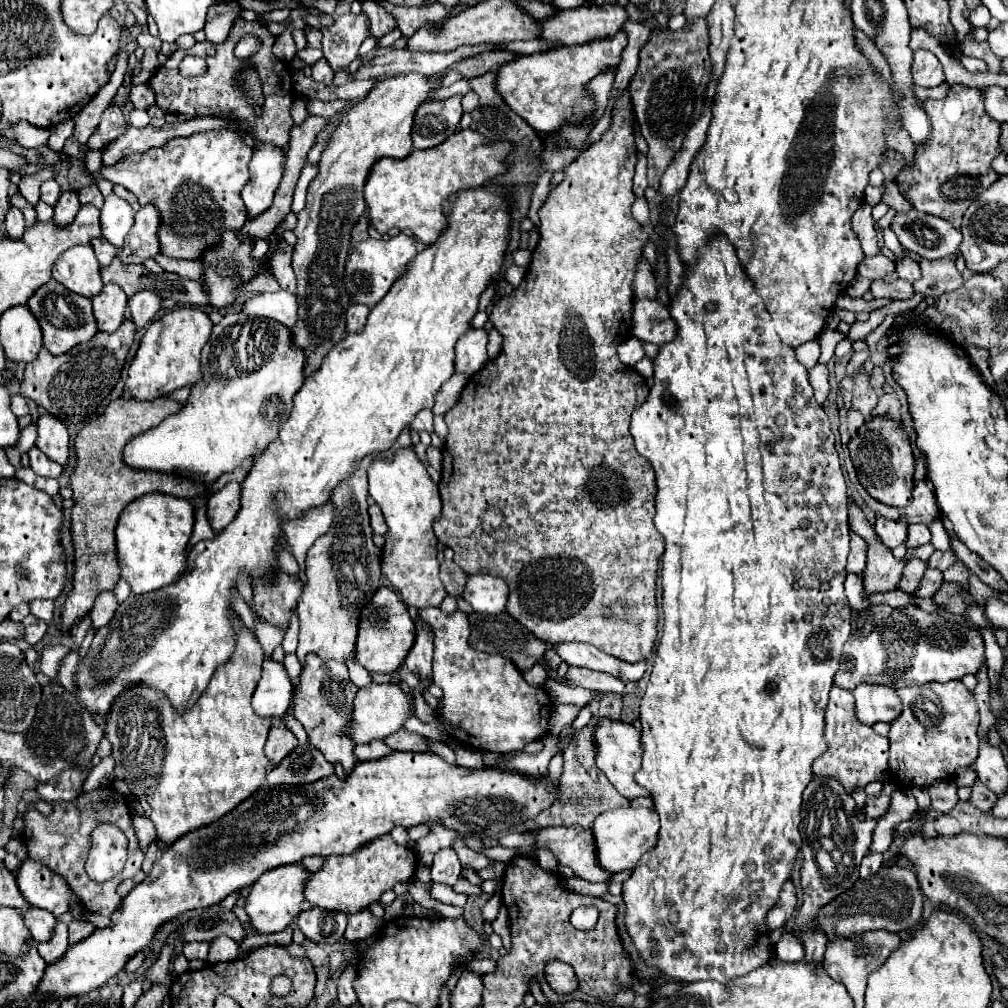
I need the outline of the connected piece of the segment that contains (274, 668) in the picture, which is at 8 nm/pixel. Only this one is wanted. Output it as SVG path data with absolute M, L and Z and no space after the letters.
M267 658L263 662L263 674L253 694L253 710L259 716L279 718L291 706L291 692L293 684L287 676L287 670L281 662Z

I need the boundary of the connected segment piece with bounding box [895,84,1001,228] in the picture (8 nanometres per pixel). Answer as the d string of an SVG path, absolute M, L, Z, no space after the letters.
M963 84L951 86L945 100L923 100L923 108L927 116L931 116L931 140L927 140L927 148L923 148L923 152L919 152L919 148L915 150L915 164L911 168L903 168L897 174L895 184L919 212L945 218L959 228L961 218L969 208L969 200L977 198L979 192L985 192L999 180L991 162L999 154L1001 124L983 112L979 88Z

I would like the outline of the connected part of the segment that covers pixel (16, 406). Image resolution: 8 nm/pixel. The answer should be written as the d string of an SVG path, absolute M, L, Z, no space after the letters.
M13 396L11 398L11 410L13 410L13 414L17 416L17 418L21 418L21 416L25 416L25 414L29 414L29 406L27 406L27 400L23 398L23 396Z

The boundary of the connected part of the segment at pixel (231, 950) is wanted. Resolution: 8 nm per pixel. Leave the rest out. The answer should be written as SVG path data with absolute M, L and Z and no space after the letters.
M219 936L211 942L209 948L209 962L225 962L225 960L235 960L237 958L237 948L239 944L231 940L229 936Z

